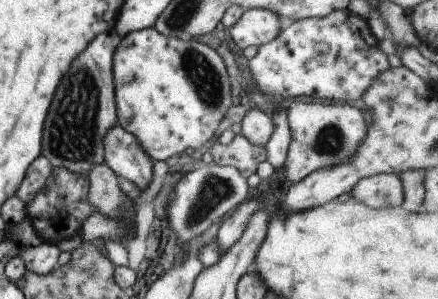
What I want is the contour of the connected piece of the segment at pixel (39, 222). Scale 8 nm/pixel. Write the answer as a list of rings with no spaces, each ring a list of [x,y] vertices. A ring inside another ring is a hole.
[[[51,167],[46,176],[45,186],[24,204],[25,216],[29,218],[32,230],[43,243],[59,244],[71,235],[81,235],[84,220],[91,215],[94,206],[88,200],[89,181],[87,177],[76,174],[63,167]]]

